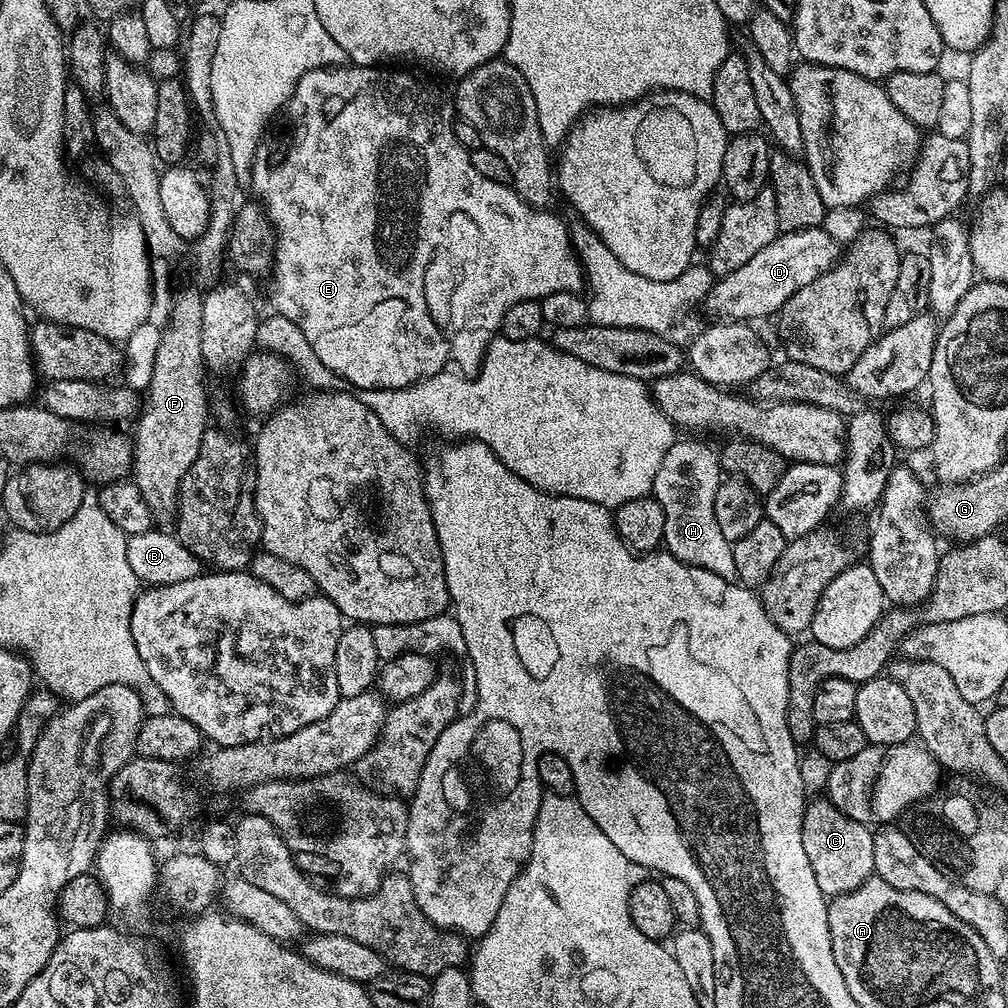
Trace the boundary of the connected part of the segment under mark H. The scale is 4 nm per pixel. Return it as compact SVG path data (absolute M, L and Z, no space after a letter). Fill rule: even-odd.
M677 439L666 450L666 458L662 458L654 478L651 495L662 506L662 514L666 514L663 547L692 568L710 570L718 578L735 581L733 541L722 535L718 518L714 518L714 498L722 482L720 457L700 441L703 439L692 439L696 440Z

